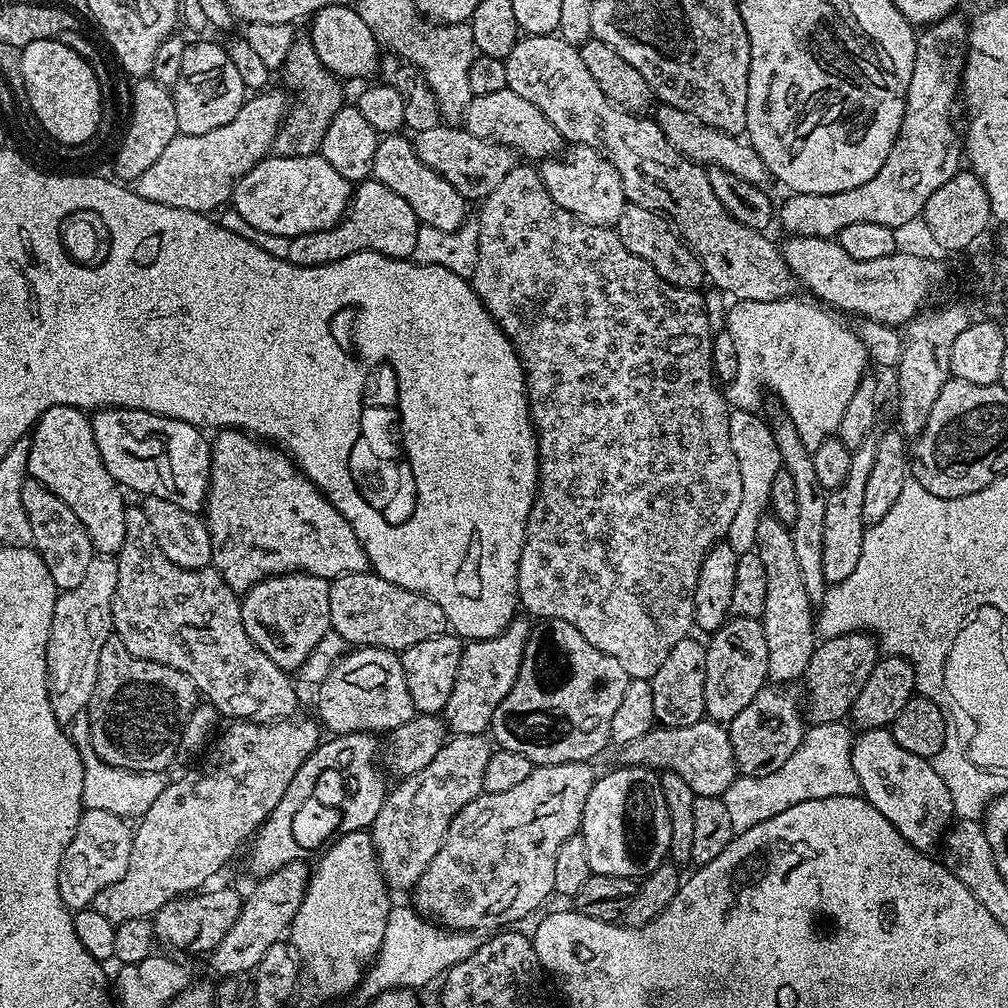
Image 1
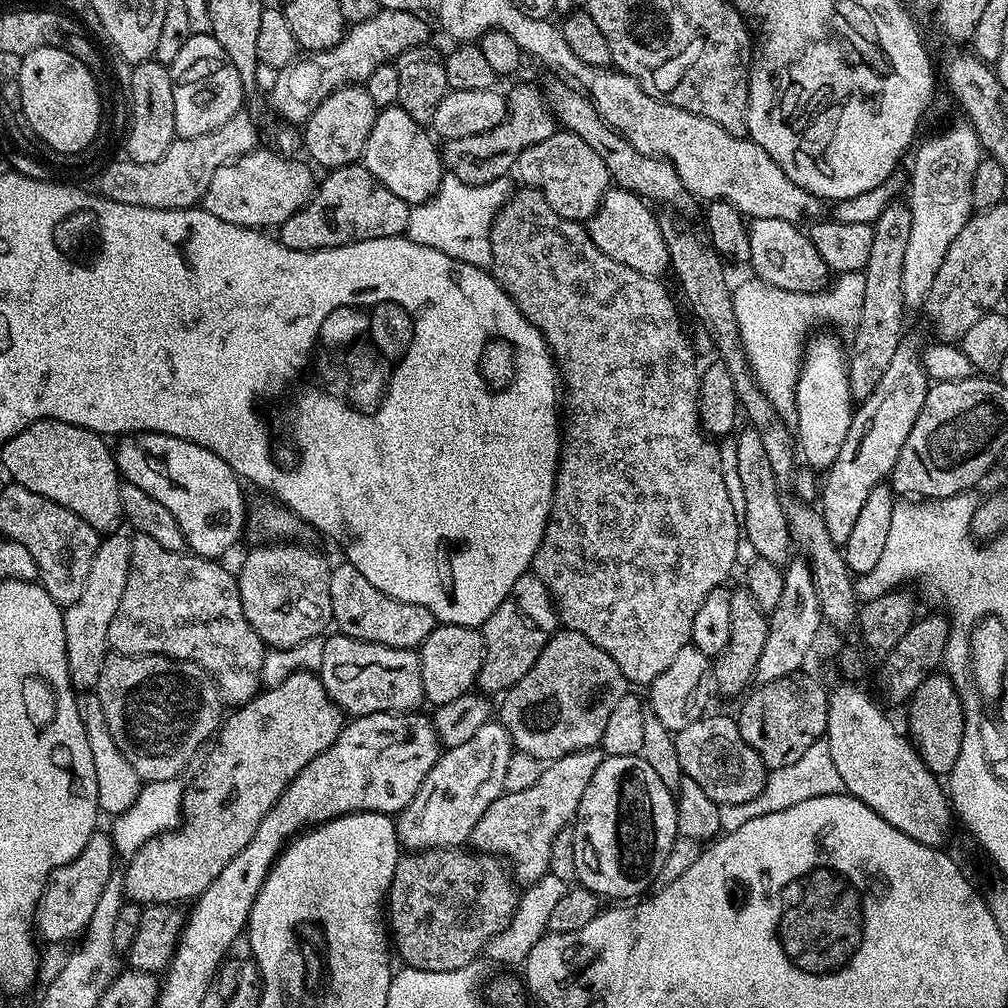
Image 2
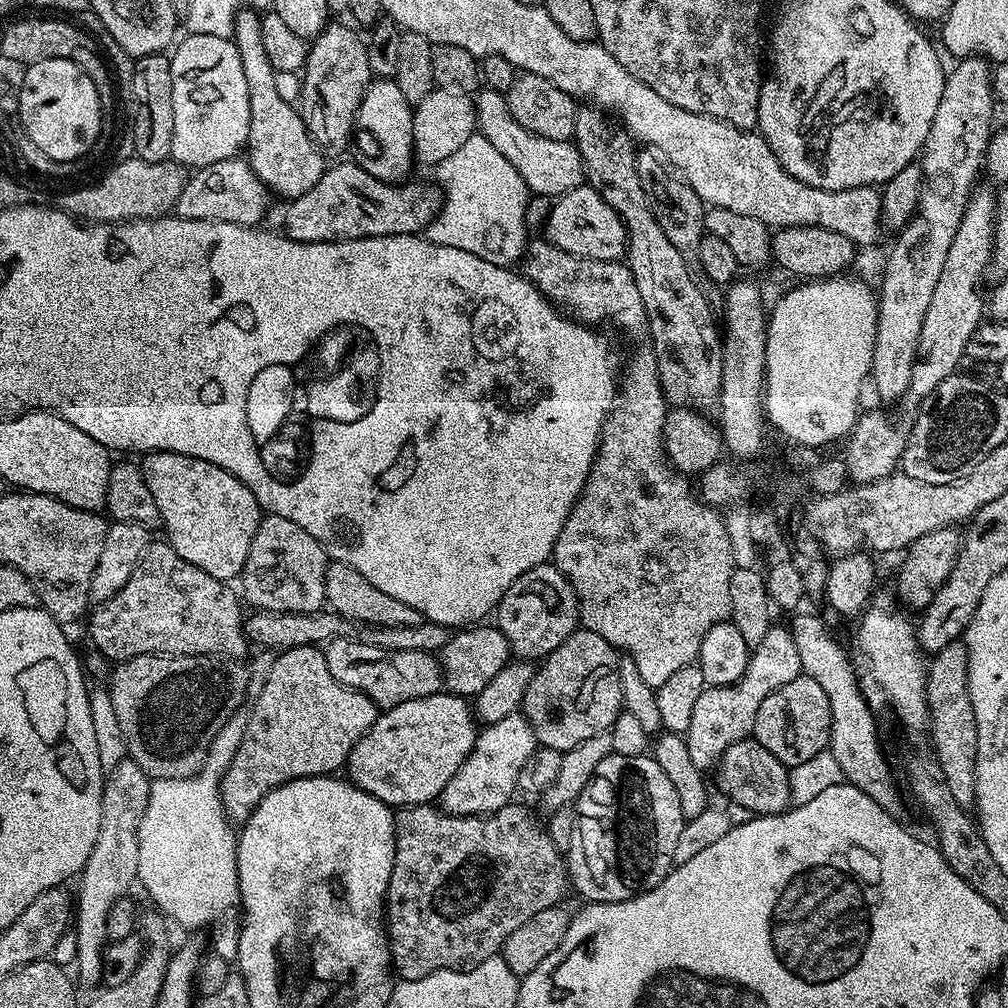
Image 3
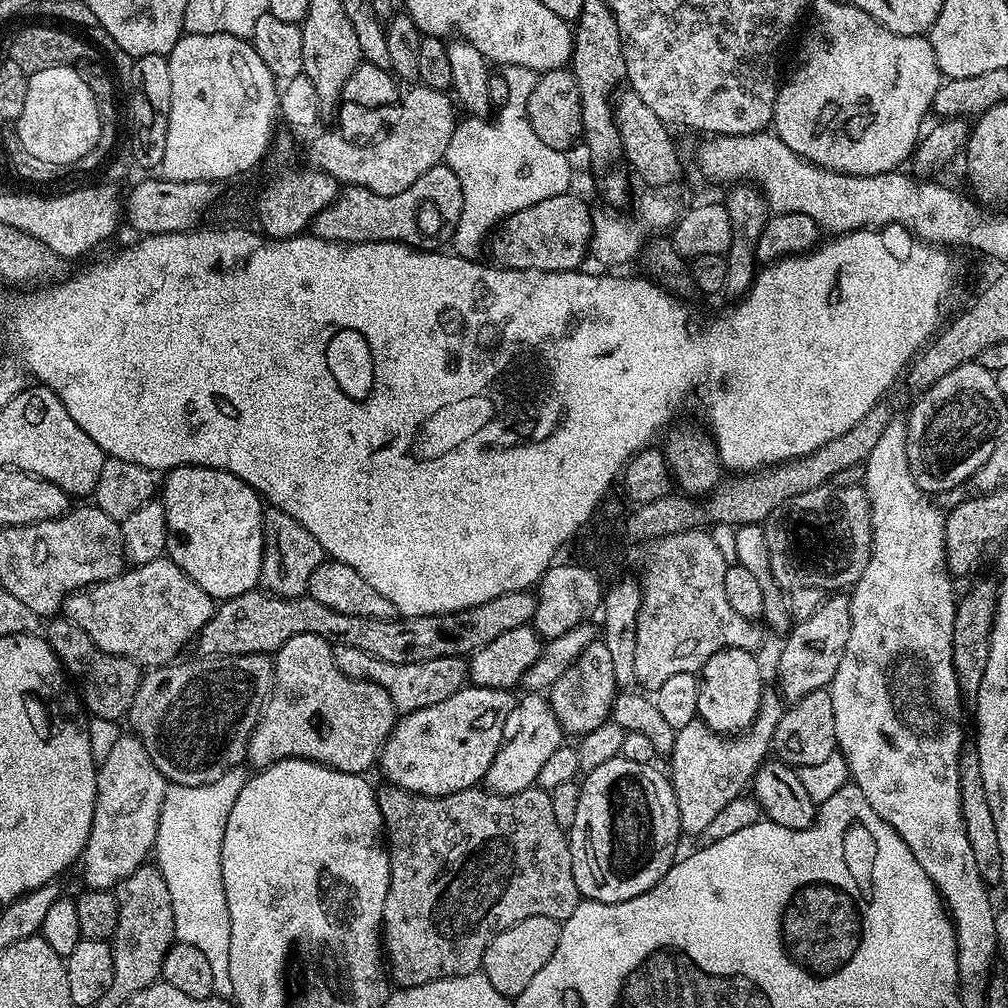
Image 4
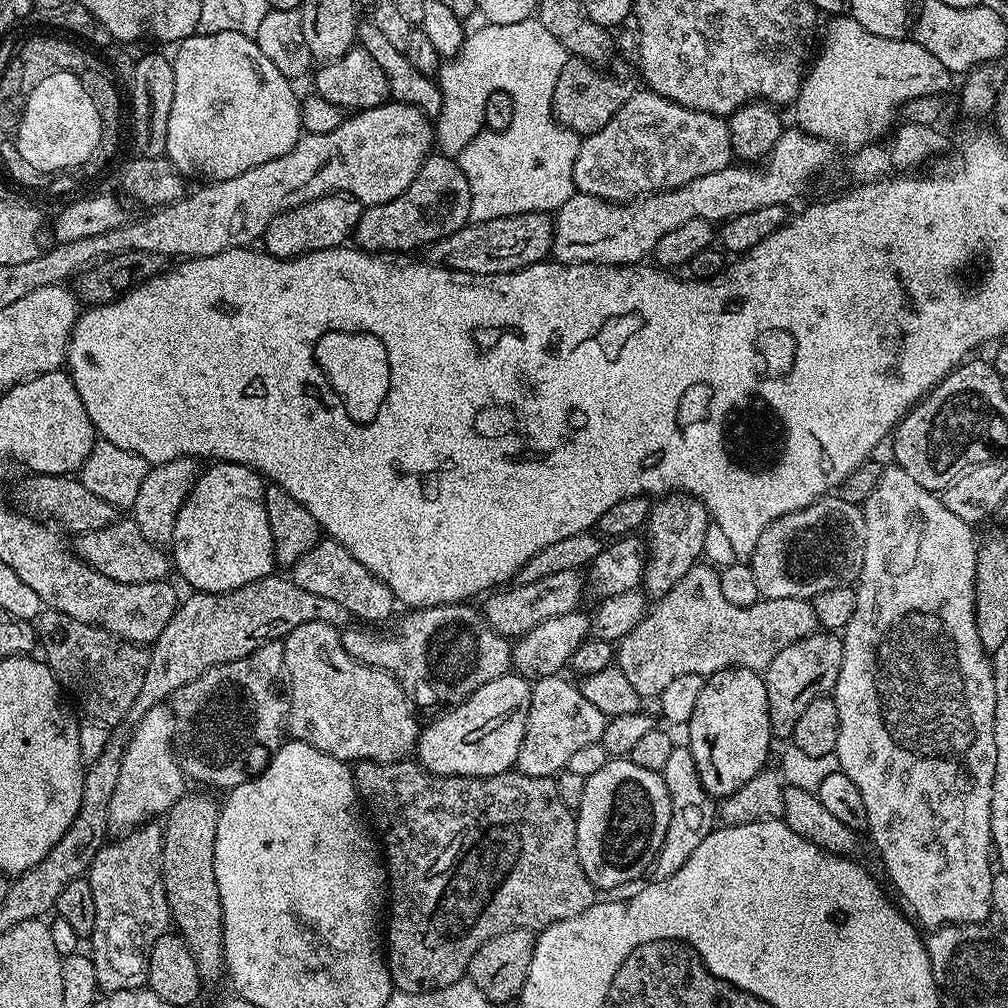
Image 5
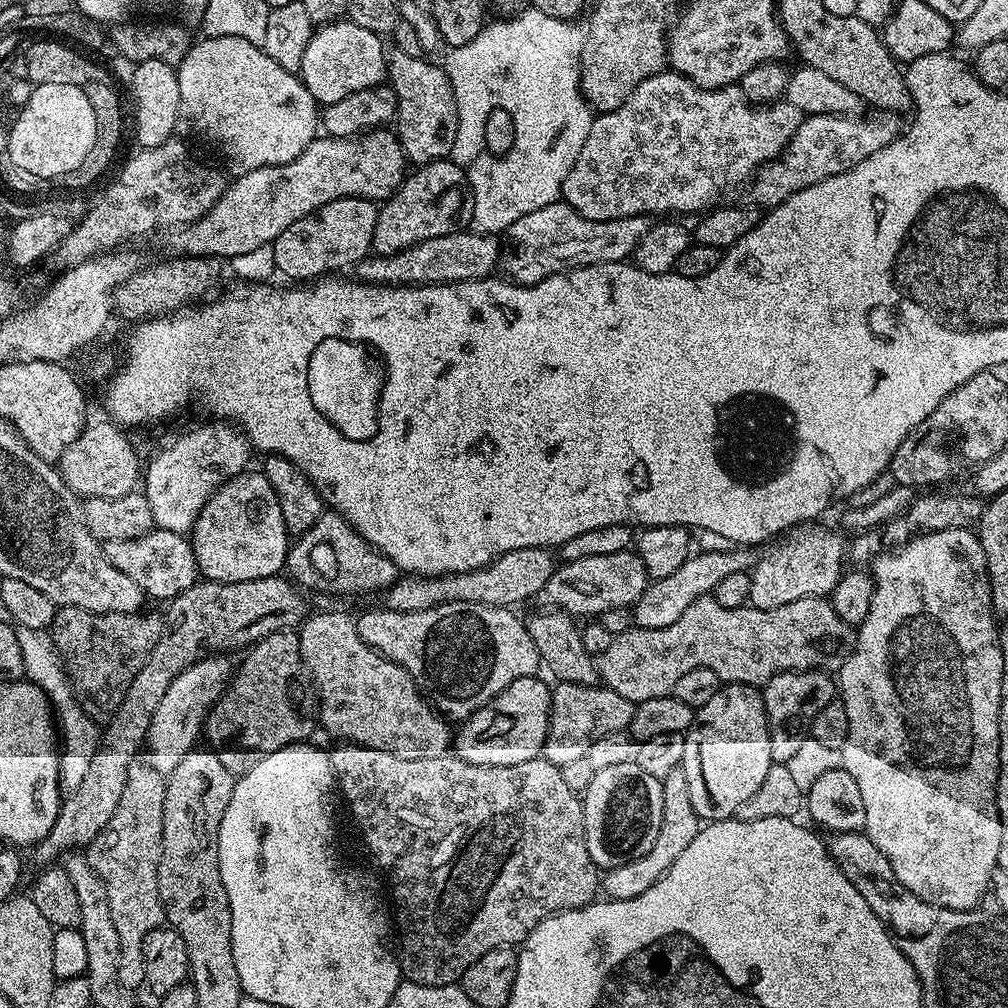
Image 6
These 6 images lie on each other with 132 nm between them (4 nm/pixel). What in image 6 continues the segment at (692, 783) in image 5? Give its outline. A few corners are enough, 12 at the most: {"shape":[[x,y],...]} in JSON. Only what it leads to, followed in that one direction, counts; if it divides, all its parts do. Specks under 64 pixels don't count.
{"shape":[[683,767],[662,786],[662,826],[642,858],[609,868],[602,892],[638,898],[700,833]]}

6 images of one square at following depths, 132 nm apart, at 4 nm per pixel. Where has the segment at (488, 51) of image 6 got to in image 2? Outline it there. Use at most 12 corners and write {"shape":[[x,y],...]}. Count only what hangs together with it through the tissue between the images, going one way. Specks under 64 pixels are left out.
{"shape":[[445,173],[411,207],[408,240],[489,269],[490,230],[507,177],[466,184]]}

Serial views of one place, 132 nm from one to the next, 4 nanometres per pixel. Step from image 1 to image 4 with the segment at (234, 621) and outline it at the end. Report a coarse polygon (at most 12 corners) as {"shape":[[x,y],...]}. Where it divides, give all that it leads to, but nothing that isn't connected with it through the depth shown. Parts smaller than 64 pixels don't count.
{"shape":[[167,558],[73,592],[106,654],[173,663],[213,611]]}

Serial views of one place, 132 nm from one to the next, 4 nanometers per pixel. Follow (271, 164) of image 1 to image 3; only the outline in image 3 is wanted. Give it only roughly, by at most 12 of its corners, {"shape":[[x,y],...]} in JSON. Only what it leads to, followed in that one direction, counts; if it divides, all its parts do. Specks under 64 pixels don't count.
{"shape":[[247,159],[197,168],[174,209],[182,220],[256,226],[268,187]]}

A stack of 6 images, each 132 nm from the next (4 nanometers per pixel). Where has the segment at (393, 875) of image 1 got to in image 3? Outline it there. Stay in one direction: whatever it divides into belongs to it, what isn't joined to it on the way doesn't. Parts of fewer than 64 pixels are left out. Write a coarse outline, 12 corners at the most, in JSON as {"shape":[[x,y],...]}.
{"shape":[[520,712],[481,727],[440,791],[451,816],[486,816],[517,795],[536,747]]}

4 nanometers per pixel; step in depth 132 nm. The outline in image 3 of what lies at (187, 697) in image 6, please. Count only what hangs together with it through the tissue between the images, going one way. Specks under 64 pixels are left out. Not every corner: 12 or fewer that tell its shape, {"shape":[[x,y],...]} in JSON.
{"shape":[[107,773],[98,842],[74,896],[74,972],[100,984],[106,917],[137,883],[150,777]]}

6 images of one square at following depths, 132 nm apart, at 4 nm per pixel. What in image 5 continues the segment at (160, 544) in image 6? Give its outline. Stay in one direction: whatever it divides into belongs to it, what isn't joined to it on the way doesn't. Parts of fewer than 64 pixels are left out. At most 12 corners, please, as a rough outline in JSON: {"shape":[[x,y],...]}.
{"shape":[[131,518],[79,533],[76,555],[114,582],[169,579],[169,553]]}

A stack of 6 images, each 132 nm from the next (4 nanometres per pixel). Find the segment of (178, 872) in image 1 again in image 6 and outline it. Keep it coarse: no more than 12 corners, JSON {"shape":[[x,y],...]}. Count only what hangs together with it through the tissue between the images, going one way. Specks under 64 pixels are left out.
{"shape":[[344,612],[309,615],[318,724],[398,758],[450,748],[449,721]]}

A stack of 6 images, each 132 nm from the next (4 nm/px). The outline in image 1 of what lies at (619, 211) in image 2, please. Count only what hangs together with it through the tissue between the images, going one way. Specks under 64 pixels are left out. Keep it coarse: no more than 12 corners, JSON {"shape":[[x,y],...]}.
{"shape":[[637,204],[614,231],[666,282],[699,289],[699,258],[661,213]]}

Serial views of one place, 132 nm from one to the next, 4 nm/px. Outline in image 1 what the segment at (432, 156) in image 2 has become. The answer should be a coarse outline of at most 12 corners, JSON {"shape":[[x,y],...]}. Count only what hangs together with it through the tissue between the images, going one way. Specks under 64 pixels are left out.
{"shape":[[384,134],[372,176],[421,225],[458,231],[466,201],[404,134]]}

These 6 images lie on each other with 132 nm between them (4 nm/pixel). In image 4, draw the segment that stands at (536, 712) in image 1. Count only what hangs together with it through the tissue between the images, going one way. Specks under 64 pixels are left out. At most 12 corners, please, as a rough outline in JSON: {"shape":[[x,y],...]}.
{"shape":[[586,646],[554,682],[565,733],[609,719],[617,691],[610,650]]}

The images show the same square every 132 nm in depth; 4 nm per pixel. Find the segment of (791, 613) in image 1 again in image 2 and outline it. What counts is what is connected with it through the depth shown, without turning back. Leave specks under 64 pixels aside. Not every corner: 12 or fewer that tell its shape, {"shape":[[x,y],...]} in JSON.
{"shape":[[751,426],[734,436],[742,532],[784,566],[794,545],[782,486]]}

